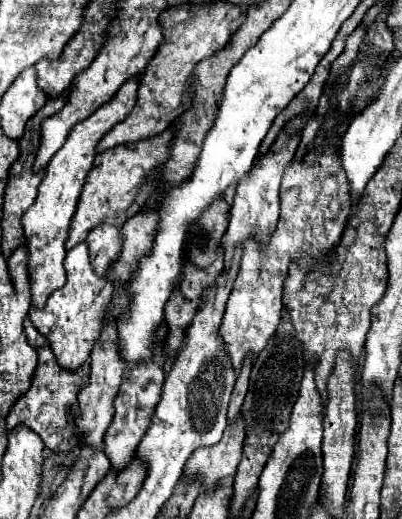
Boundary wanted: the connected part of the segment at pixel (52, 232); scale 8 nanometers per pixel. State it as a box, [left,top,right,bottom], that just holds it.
[21,75,141,309]

